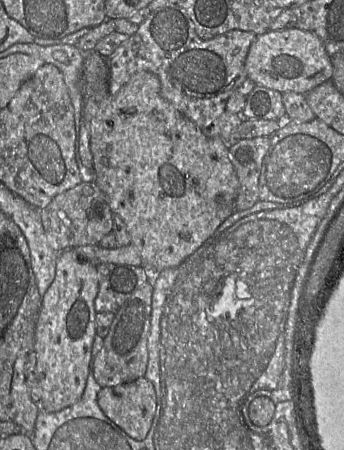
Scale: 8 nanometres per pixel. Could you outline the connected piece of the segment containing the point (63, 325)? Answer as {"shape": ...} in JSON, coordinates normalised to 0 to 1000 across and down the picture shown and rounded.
{"shape":[[[215,553],[172,560],[160,616],[122,658],[102,722],[96,778],[119,862],[119,911],[169,916],[227,893],[241,878],[279,744],[273,667],[285,644],[279,589],[230,573]]]}

